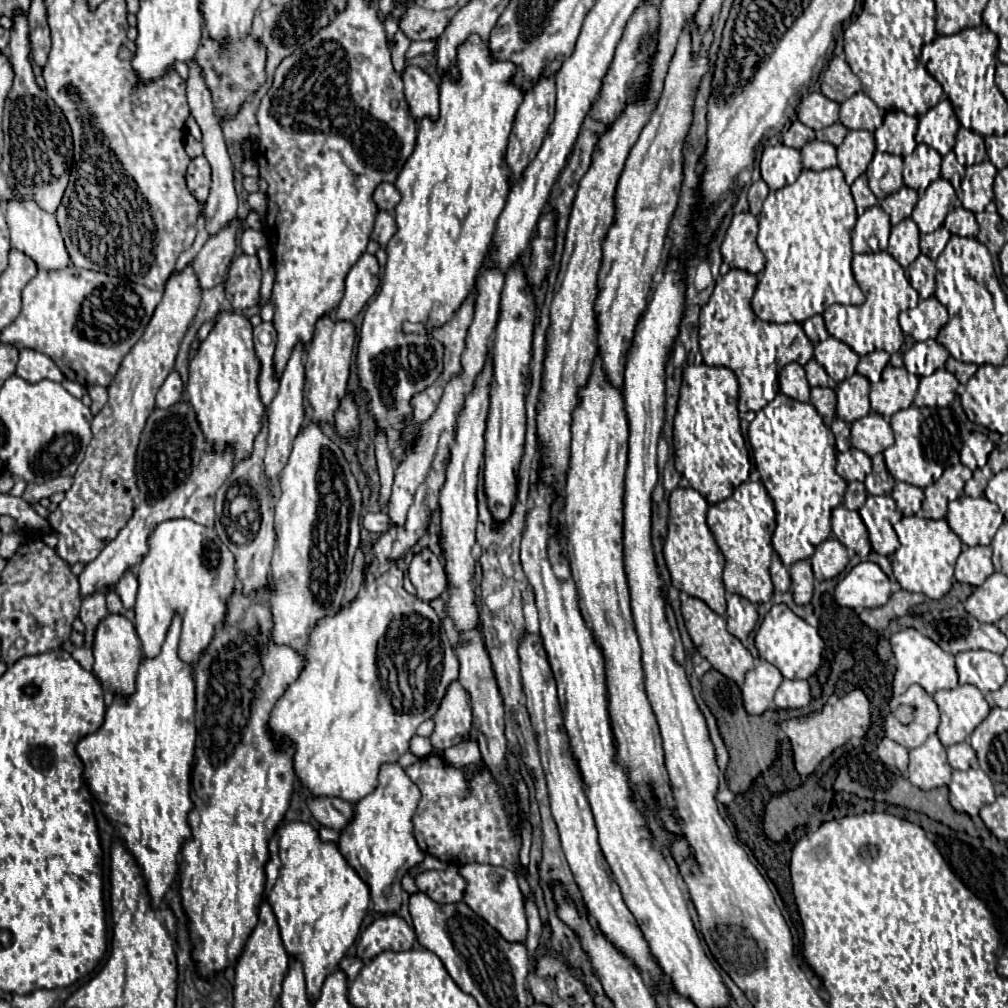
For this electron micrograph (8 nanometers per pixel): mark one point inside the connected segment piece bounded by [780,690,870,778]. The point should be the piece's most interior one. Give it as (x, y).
(814, 737)

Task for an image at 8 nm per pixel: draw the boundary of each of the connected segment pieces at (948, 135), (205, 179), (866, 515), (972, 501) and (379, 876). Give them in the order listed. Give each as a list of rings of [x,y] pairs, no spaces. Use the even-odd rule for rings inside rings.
[[[948,98],[940,100],[934,108],[930,108],[924,116],[918,118],[918,132],[916,142],[928,144],[940,156],[946,156],[954,148],[954,136],[960,124],[952,110]]]
[[[198,156],[190,162],[188,174],[186,174],[188,190],[194,194],[194,198],[204,204],[210,190],[210,164],[206,164],[204,156]]]
[[[868,495],[864,506],[859,510],[872,543],[872,550],[882,556],[890,556],[900,546],[890,522],[890,512],[895,510],[896,504],[890,495]]]
[[[962,494],[958,500],[948,504],[946,520],[966,546],[990,546],[1004,516],[990,500]]]
[[[384,764],[380,768],[378,782],[380,782],[378,788],[356,804],[354,820],[340,834],[340,852],[346,858],[346,862],[356,870],[356,874],[368,884],[374,910],[378,914],[392,916],[392,914],[398,914],[402,908],[402,878],[412,866],[424,860],[424,852],[418,848],[412,836],[412,824],[410,824],[414,814],[414,804],[418,804],[418,788],[398,764]]]

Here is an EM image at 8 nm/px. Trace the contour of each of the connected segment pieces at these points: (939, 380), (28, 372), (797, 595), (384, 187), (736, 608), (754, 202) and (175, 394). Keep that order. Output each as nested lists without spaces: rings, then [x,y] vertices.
[[[940,368],[932,376],[920,378],[920,386],[918,386],[918,394],[914,398],[914,404],[918,408],[922,408],[922,406],[944,408],[954,400],[958,386],[960,386],[960,382],[954,378],[954,374]]]
[[[28,348],[20,352],[16,374],[30,384],[36,384],[46,378],[52,382],[62,382],[62,378],[64,378],[64,374],[58,370],[58,366],[48,356],[28,350]]]
[[[806,560],[792,564],[790,568],[790,576],[792,576],[792,594],[794,594],[794,602],[798,606],[806,606],[812,600],[812,590],[814,590],[814,576],[812,576],[812,568]]]
[[[382,182],[382,184],[374,190],[374,202],[376,202],[378,210],[394,212],[394,208],[396,208],[398,200],[400,200],[400,196],[398,196],[398,190],[394,188],[394,184]]]
[[[730,594],[726,622],[728,622],[728,632],[732,636],[736,636],[738,640],[746,640],[758,622],[756,608],[746,598]]]
[[[759,180],[754,182],[748,192],[747,192],[747,199],[749,203],[749,211],[757,216],[763,205],[763,201],[767,197],[769,193],[769,188],[767,184],[763,180]]]
[[[172,372],[156,394],[156,406],[158,408],[170,408],[172,404],[180,402],[180,392],[182,392],[182,380],[176,372]]]

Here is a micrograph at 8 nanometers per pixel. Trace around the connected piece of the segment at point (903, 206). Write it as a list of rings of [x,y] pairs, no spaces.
[[[902,186],[900,190],[888,194],[888,196],[880,202],[880,206],[882,206],[882,210],[890,216],[890,222],[892,222],[892,224],[898,224],[900,220],[904,220],[904,218],[908,218],[908,216],[912,214],[916,202],[918,202],[916,192],[914,192],[912,188]]]

